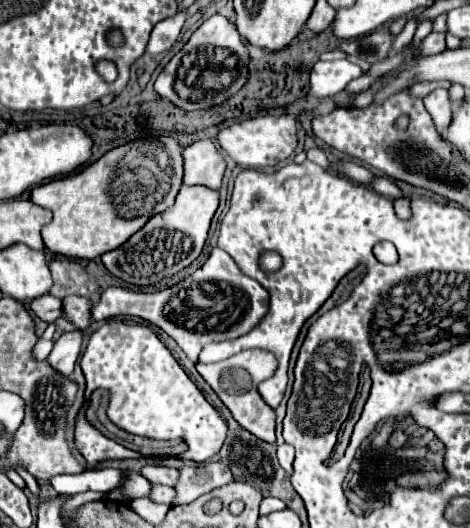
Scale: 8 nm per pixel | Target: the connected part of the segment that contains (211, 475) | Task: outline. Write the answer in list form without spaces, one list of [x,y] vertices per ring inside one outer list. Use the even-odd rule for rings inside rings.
[[[209,462],[199,468],[185,466],[179,472],[181,478],[175,486],[177,490],[175,504],[191,504],[195,498],[211,492],[213,488],[233,482],[233,474],[223,462]]]

